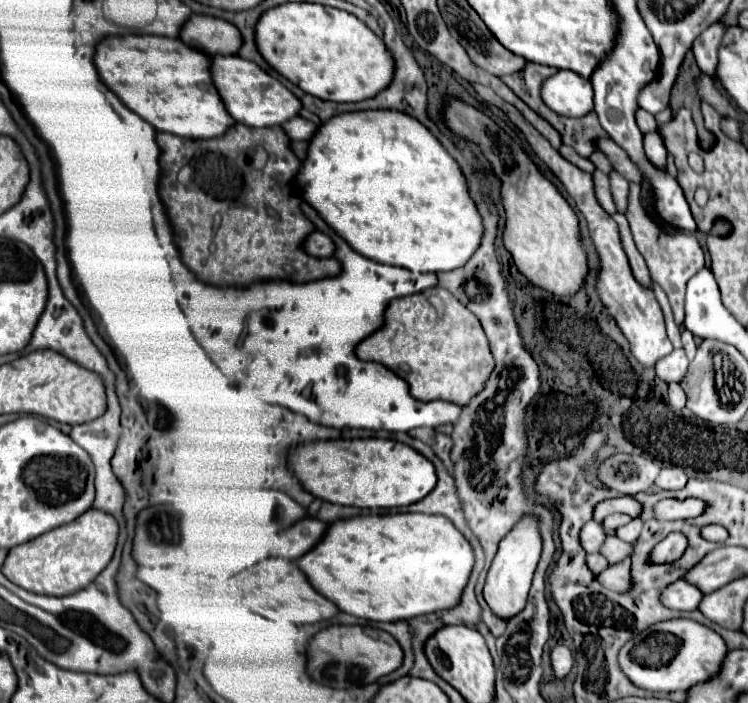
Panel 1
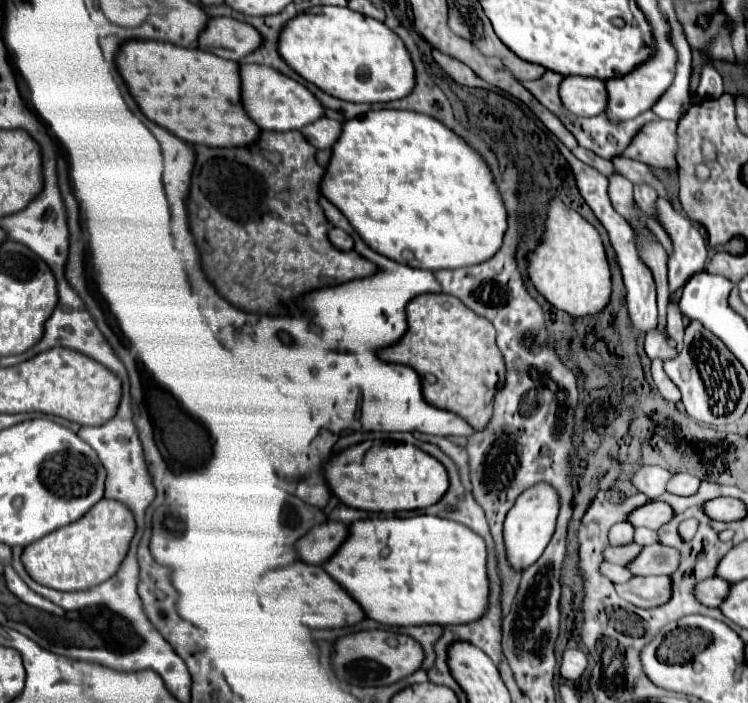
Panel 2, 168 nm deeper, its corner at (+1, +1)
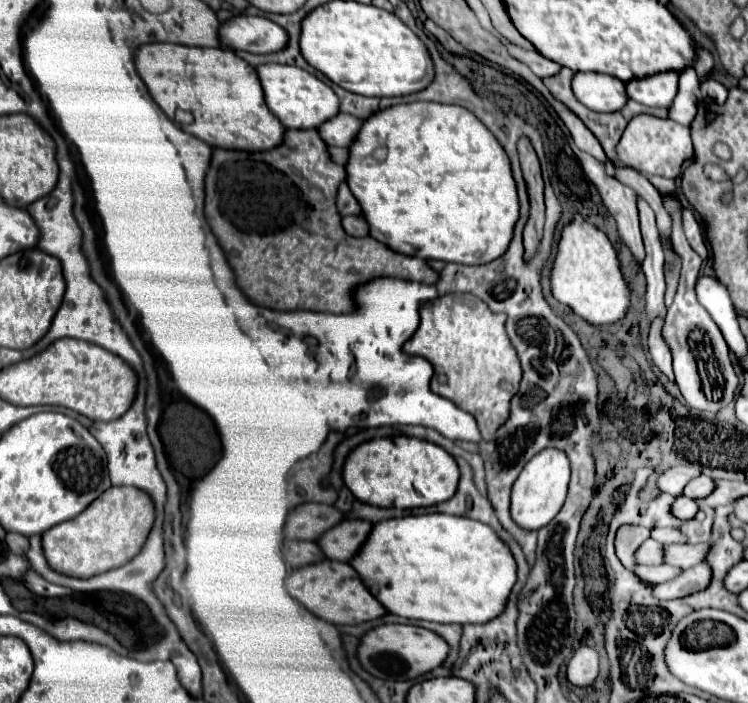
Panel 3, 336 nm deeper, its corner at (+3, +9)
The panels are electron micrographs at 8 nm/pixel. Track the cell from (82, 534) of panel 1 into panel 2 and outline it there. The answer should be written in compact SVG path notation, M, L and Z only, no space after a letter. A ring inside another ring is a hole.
M102 499L96 503L96 507L92 507L92 511L88 511L88 515L84 515L84 519L78 519L76 523L70 523L68 527L62 527L44 539L38 539L32 543L32 547L26 547L22 561L32 579L46 587L62 591L90 589L104 583L118 571L134 533L136 521L132 511L128 511L124 503Z

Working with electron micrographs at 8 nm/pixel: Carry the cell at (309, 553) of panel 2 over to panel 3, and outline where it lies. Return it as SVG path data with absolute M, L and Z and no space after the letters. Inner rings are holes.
M344 519L342 523L338 523L338 527L332 527L330 531L326 531L326 535L322 535L322 539L318 539L318 547L328 559L350 561L366 541L370 529L370 521Z

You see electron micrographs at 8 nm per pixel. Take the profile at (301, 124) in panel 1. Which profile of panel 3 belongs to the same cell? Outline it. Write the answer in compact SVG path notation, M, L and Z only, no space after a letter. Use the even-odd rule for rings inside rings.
M338 113L334 119L322 123L322 127L318 127L318 133L322 133L322 141L326 145L334 145L334 147L350 147L352 139L356 137L358 129L360 129L360 119L348 113Z

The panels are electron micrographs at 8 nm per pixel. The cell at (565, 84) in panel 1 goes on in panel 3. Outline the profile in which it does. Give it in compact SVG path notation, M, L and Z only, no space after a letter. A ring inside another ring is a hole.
M574 73L572 91L576 99L592 111L618 111L628 101L626 85L604 73Z

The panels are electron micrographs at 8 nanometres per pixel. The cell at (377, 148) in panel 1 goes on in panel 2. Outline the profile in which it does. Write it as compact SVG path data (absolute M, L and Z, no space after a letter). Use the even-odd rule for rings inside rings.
M382 109L382 111L370 111L366 115L354 117L350 121L344 123L344 131L340 135L340 139L334 145L334 155L332 161L328 165L328 171L324 175L324 197L328 197L352 223L352 227L360 233L360 237L380 255L410 265L410 267L420 267L420 269L428 269L428 271L438 271L438 269L458 269L458 267L470 267L470 265L478 265L488 261L492 255L496 255L496 251L502 247L502 237L508 229L508 213L506 213L506 205L502 201L502 195L496 187L494 175L486 163L486 159L474 149L470 147L460 135L456 135L452 129L448 129L442 121L424 115L424 113L416 113L416 111L396 111L396 109Z

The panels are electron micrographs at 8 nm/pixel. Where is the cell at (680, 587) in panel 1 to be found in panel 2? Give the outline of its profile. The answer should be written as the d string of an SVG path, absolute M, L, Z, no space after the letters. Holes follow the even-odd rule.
M712 577L712 579L698 583L694 593L696 593L696 599L700 599L700 603L704 603L708 607L720 607L722 601L728 597L730 587L732 587L730 581L720 579L720 577Z

